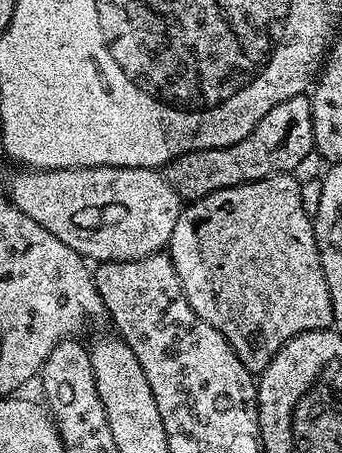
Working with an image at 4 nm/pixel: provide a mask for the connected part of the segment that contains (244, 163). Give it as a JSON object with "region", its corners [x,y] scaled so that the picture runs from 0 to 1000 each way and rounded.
{"region":[[[877,208],[851,212],[851,221],[827,221],[827,230],[804,230],[804,238],[792,238],[792,247],[781,247],[711,309],[652,327],[529,340],[480,369],[477,382],[520,433],[561,442],[632,419],[705,411],[713,402],[789,393],[798,384],[842,384],[886,344],[918,331],[915,227],[892,208]]]}

